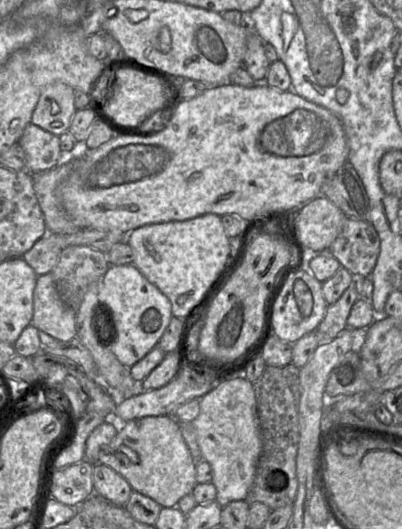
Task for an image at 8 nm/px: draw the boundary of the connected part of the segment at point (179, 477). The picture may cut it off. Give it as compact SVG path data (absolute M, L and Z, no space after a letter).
M115 416L110 418L117 428L116 436L106 446L102 446L98 462L120 474L136 491L156 501L162 508L177 507L185 495L192 494L197 484L196 464L183 439L179 423L173 416L147 416L127 422L117 421Z

